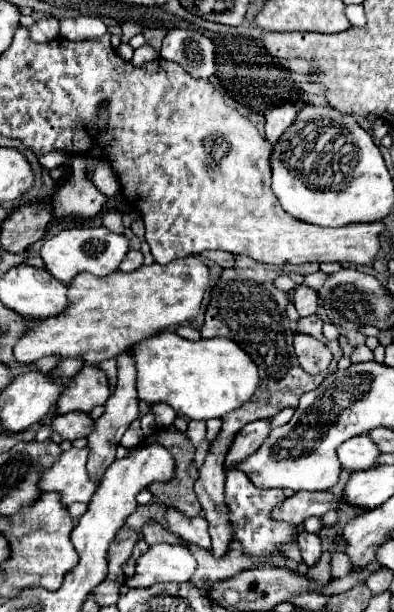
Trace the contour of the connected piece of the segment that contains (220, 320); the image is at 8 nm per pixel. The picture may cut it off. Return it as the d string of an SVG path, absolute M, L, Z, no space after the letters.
M238 255L238 261L232 269L224 269L220 275L220 281L216 283L212 291L212 299L206 311L206 321L202 327L202 337L210 335L222 335L232 341L236 341L258 365L260 369L260 389L254 393L252 401L244 403L240 409L228 413L222 417L222 429L214 443L210 445L210 453L200 469L200 477L196 481L196 495L200 499L200 505L204 509L204 517L210 523L210 537L212 537L212 549L216 551L216 557L224 555L228 549L228 543L232 541L230 521L228 521L228 507L224 503L224 459L226 453L236 437L236 433L250 421L256 419L268 419L280 413L284 407L298 407L298 399L316 389L328 373L338 369L338 361L344 355L338 341L328 341L322 335L322 319L320 319L320 339L326 343L326 347L332 351L332 363L324 373L310 375L306 373L298 357L294 353L292 345L292 331L290 331L290 319L286 315L286 305L290 301L290 295L286 291L280 291L274 287L274 279L282 275L282 267L276 265L264 265L258 261L252 261L250 257Z

